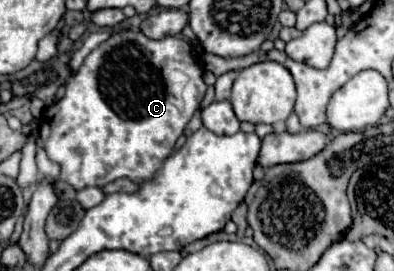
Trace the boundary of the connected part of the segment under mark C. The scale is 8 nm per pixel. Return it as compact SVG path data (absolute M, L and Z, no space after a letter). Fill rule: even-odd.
M119 31L93 49L81 69L67 81L67 93L61 101L45 109L39 135L45 141L45 151L51 161L61 165L63 181L75 189L89 185L103 187L115 179L127 177L135 183L151 181L163 161L171 155L175 141L183 135L185 125L205 97L203 67L191 55L191 47L181 37L165 37L159 41L147 39L139 31ZM77 149L83 153L79 155Z

